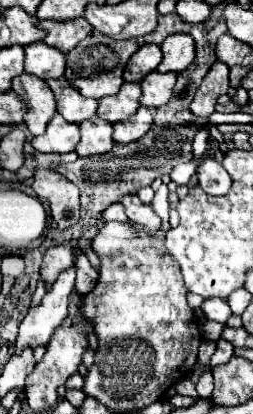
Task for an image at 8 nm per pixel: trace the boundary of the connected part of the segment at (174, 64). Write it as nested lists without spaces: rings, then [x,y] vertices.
[[[171,34],[161,44],[163,60],[157,72],[183,72],[195,60],[195,44],[189,34]]]

